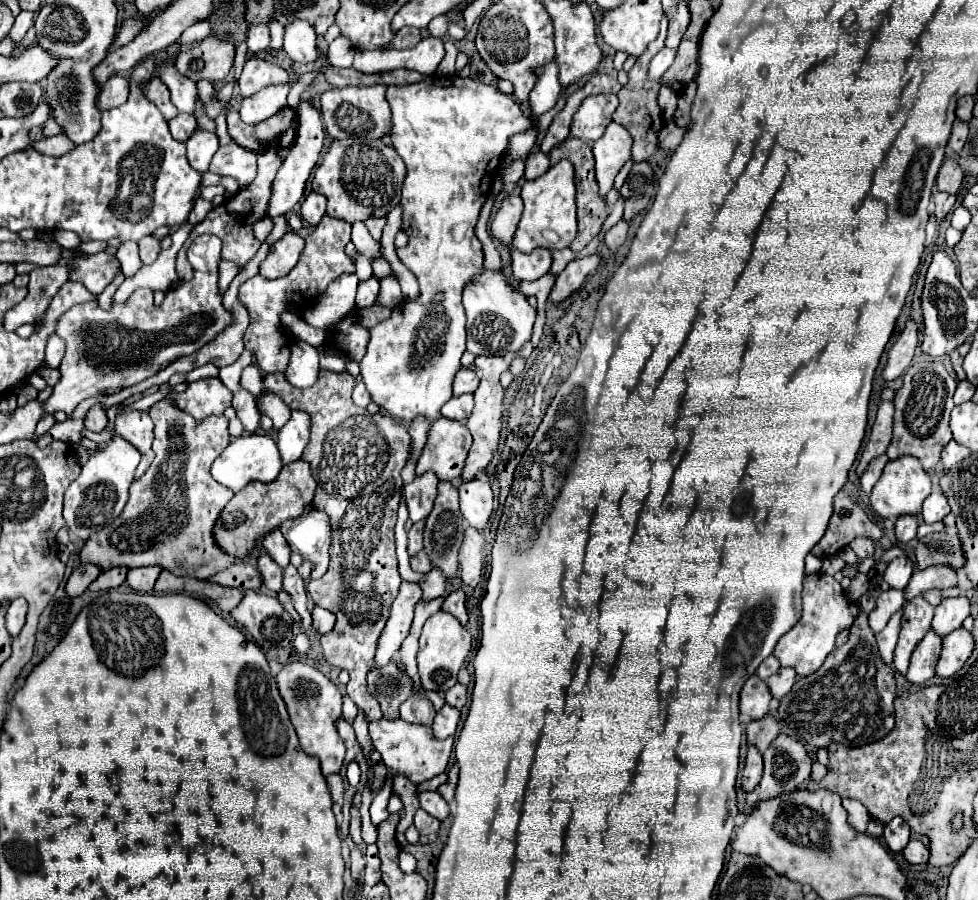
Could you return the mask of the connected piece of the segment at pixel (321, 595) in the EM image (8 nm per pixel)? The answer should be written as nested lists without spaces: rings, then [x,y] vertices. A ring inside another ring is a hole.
[[[321,371],[319,381],[313,387],[297,389],[287,383],[283,373],[267,375],[265,387],[279,395],[289,409],[305,411],[311,417],[311,439],[303,451],[303,461],[311,465],[313,479],[317,481],[317,491],[313,499],[313,507],[327,513],[331,517],[333,529],[333,545],[331,545],[331,563],[327,573],[321,579],[315,579],[307,585],[309,595],[313,597],[315,605],[333,611],[337,615],[337,623],[331,633],[321,637],[323,657],[339,669],[347,669],[351,679],[347,683],[347,695],[357,703],[359,709],[367,713],[367,719],[381,719],[381,707],[377,699],[367,691],[367,673],[371,671],[371,657],[375,653],[377,639],[387,623],[391,603],[395,601],[401,585],[401,577],[397,571],[397,555],[395,555],[395,523],[397,523],[397,507],[403,493],[403,479],[401,469],[411,457],[411,435],[403,423],[397,423],[391,415],[369,415],[369,411],[358,407],[351,399],[353,391],[353,377],[349,373],[331,373]],[[355,417],[355,423],[341,425],[345,419]],[[347,561],[367,561],[359,569],[357,563]]]

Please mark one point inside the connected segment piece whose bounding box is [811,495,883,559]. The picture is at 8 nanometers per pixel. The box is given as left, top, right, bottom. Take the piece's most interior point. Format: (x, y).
(848, 521)

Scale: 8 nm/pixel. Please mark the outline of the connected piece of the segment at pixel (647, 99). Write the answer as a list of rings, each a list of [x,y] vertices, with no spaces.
[[[667,17],[661,21],[661,33],[659,37],[647,47],[647,53],[643,53],[643,57],[637,59],[635,67],[629,71],[629,83],[619,91],[619,107],[613,113],[613,121],[623,125],[631,137],[633,137],[633,161],[647,161],[657,149],[659,149],[659,131],[663,127],[663,115],[661,115],[661,107],[657,103],[657,95],[659,95],[659,87],[661,83],[655,79],[647,77],[647,69],[651,59],[665,47],[665,39],[667,39]]]

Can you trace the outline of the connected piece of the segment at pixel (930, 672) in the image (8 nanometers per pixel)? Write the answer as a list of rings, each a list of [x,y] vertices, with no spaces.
[[[929,631],[929,635],[917,645],[905,679],[913,685],[929,681],[935,675],[935,665],[939,661],[939,655],[941,655],[941,639],[935,637],[933,631]]]

